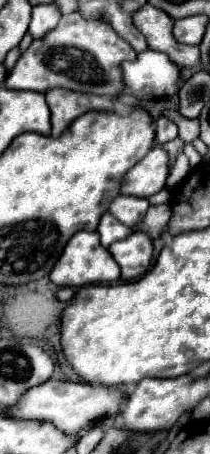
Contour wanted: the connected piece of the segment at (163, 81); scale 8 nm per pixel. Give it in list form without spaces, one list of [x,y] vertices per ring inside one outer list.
[[[151,49],[139,53],[135,61],[125,61],[123,75],[127,87],[141,101],[173,97],[183,83],[179,67],[171,63],[165,53]]]

